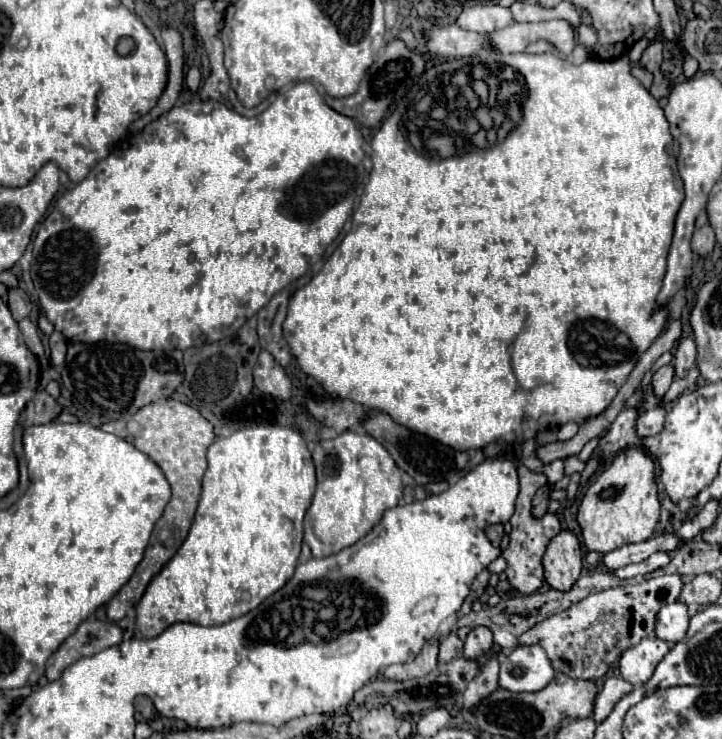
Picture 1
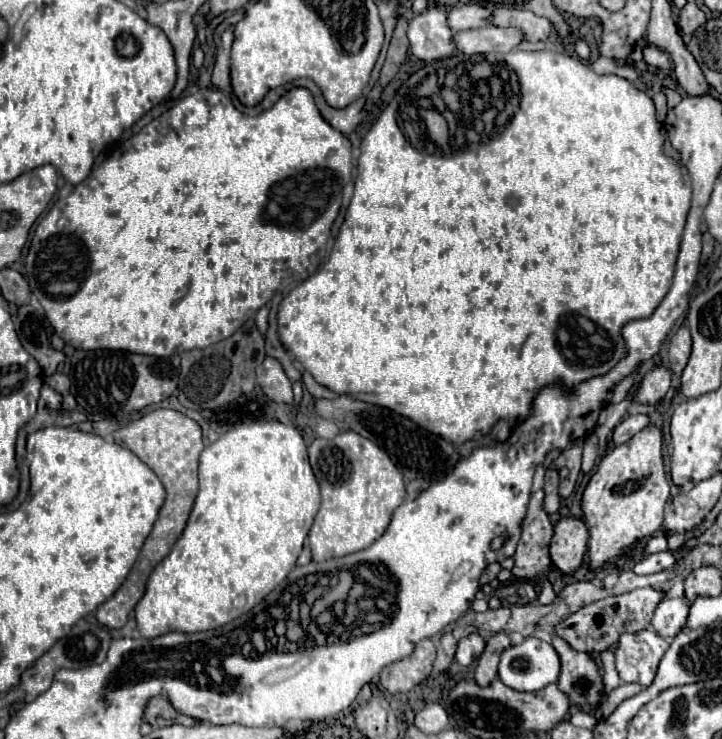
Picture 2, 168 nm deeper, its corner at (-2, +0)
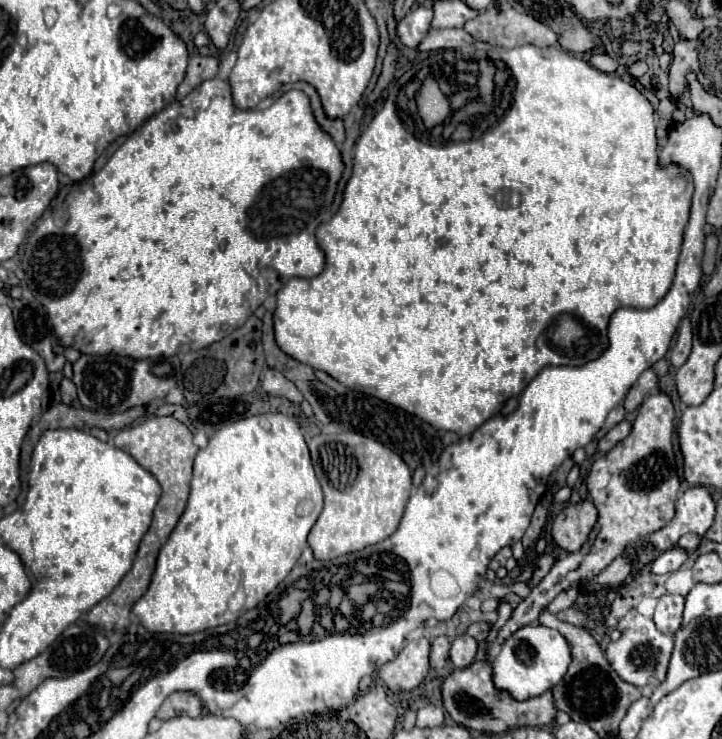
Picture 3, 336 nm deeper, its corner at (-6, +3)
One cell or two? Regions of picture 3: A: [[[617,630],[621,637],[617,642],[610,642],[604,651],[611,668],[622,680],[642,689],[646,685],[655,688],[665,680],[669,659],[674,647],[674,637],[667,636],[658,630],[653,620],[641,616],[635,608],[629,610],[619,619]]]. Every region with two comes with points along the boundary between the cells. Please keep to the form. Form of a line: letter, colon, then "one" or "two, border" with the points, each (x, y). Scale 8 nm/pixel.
A: one

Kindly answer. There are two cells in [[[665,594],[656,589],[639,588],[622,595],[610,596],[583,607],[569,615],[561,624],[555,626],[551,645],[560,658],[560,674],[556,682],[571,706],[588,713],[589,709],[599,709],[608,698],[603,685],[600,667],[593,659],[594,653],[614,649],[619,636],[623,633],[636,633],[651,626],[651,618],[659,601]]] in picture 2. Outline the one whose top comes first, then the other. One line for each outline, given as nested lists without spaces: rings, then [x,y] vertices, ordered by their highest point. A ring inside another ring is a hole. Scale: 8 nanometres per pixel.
[[[647,587],[600,599],[569,615],[561,624],[555,626],[554,634],[567,640],[577,651],[600,654],[610,648],[614,649],[623,633],[636,633],[650,627],[653,612],[664,596],[662,591]]]
[[[559,635],[551,636],[551,645],[560,658],[560,674],[556,682],[571,706],[588,713],[589,709],[599,709],[608,698],[603,685],[600,667],[591,653],[577,651]]]

